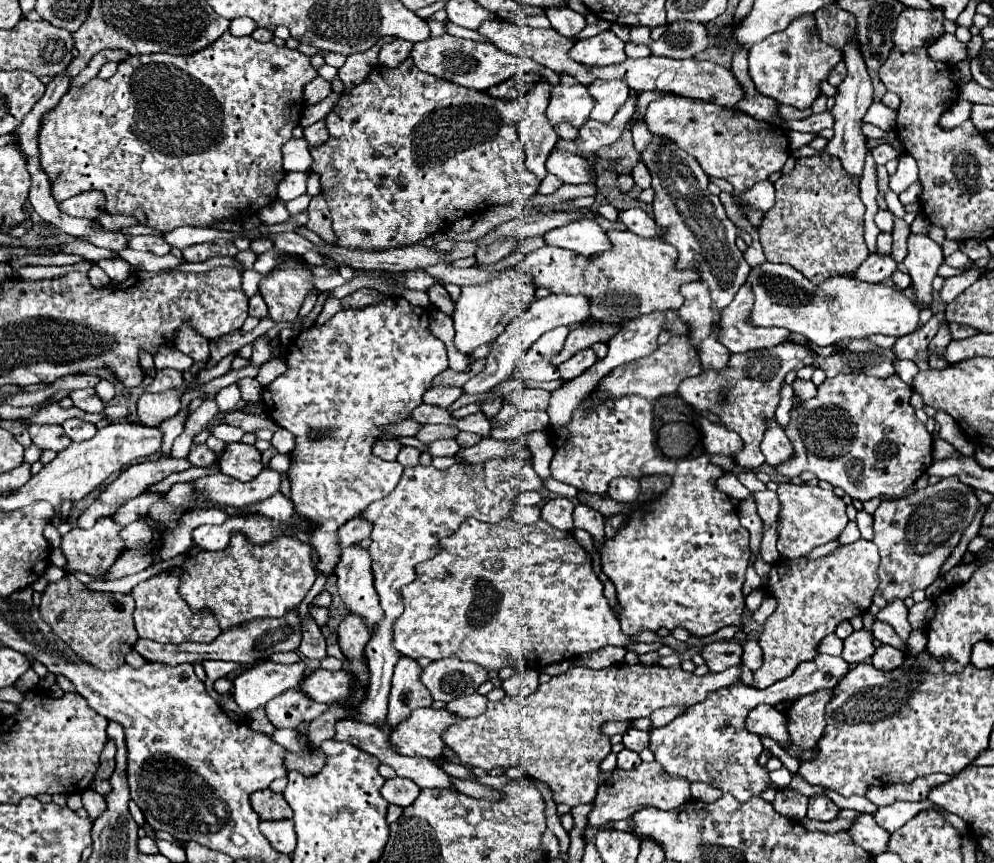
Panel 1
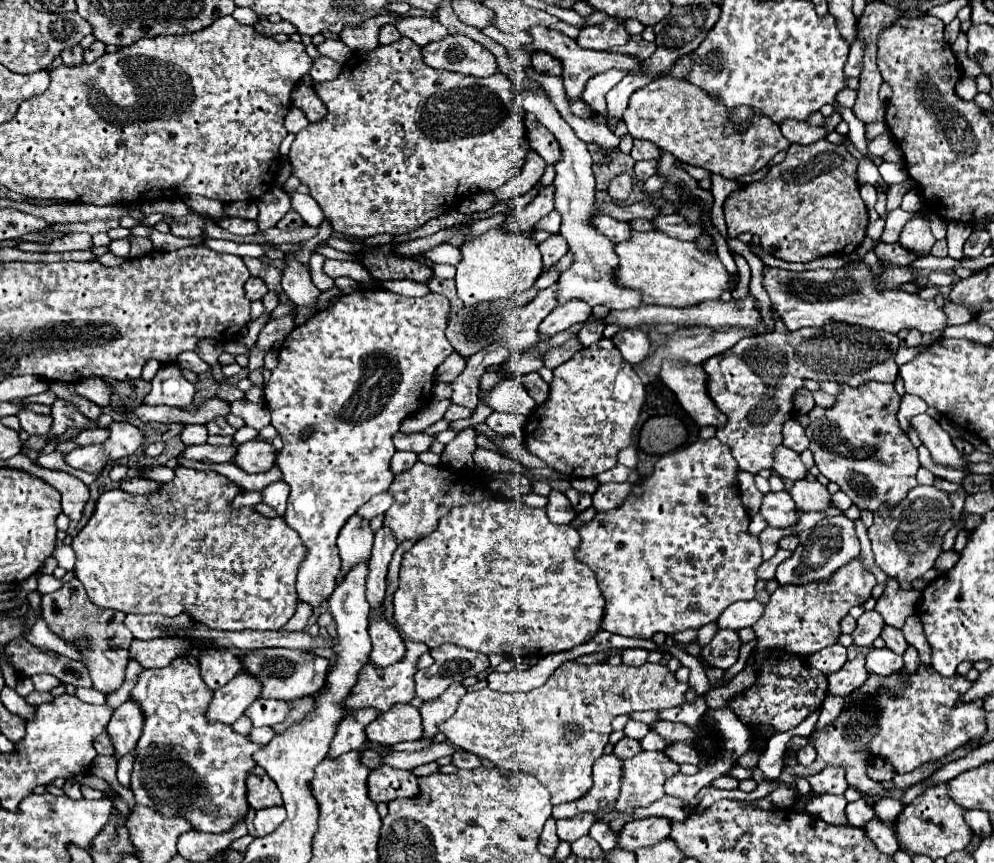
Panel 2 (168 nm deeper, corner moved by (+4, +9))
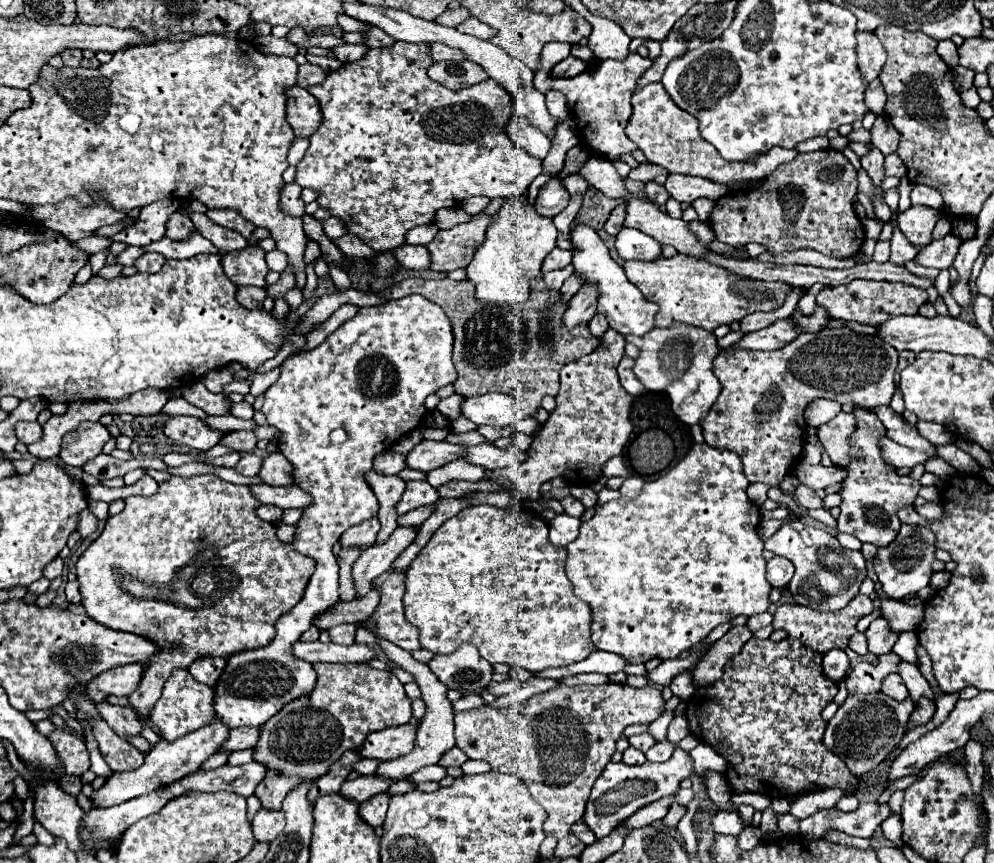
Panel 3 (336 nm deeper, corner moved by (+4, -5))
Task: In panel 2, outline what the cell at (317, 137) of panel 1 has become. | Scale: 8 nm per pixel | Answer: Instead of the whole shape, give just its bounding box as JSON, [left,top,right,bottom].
[292,82,326,122]

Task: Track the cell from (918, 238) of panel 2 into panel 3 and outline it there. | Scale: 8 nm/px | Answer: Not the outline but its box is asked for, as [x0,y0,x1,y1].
[898,206,940,250]

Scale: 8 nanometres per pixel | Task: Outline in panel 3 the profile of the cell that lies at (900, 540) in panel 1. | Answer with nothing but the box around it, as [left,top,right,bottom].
[874,524,936,600]

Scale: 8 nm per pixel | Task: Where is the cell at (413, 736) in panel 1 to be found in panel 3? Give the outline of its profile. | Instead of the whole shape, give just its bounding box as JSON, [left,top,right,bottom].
[360,724,416,760]

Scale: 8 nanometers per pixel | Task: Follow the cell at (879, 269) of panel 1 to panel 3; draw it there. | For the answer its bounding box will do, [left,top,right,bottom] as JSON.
[914,234,962,270]

